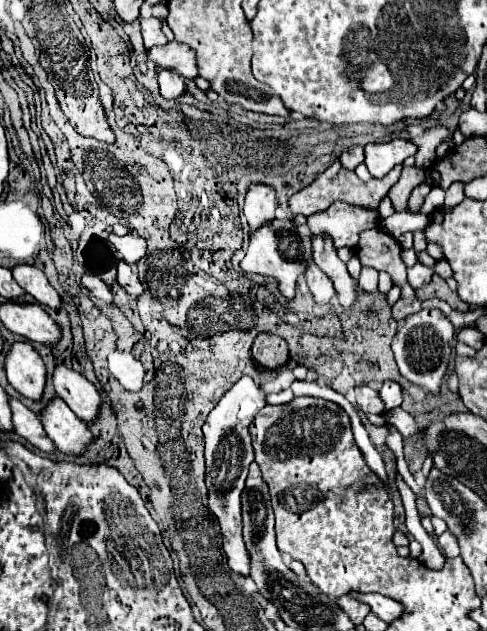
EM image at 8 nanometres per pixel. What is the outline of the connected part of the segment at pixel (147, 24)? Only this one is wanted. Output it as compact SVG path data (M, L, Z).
M156 17L142 19L142 37L144 37L146 49L150 49L154 45L166 45L168 43L168 39L162 31L162 21Z

